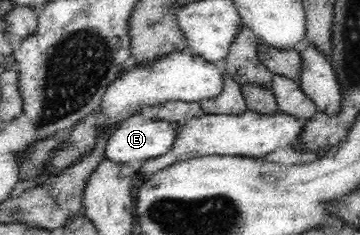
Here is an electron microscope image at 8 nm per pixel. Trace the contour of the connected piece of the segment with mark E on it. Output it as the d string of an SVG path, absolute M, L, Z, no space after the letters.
M137 114L123 120L117 129L109 134L110 139L107 141L106 148L103 150L104 156L119 165L123 163L140 164L145 160L159 157L161 154L168 153L177 139L179 122L159 121L157 119L145 119Z

